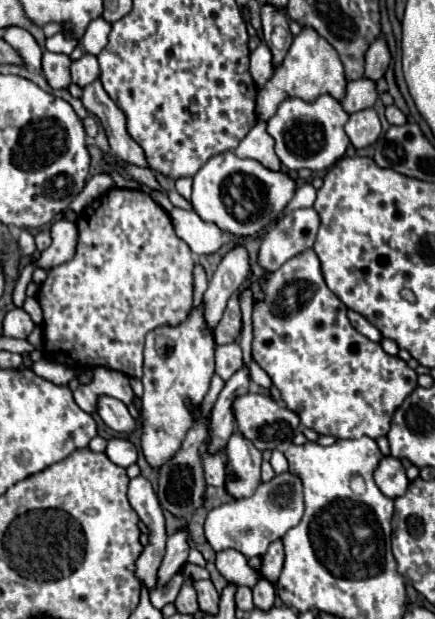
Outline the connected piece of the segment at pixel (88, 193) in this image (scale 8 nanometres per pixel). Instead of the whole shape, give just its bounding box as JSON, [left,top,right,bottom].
[66,174,116,214]

